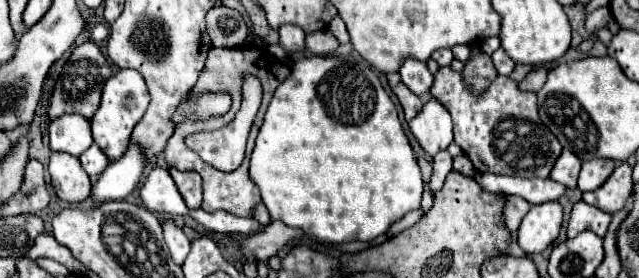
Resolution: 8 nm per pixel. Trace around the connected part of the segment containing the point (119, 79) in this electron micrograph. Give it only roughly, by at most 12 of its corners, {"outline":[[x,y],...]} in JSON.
{"outline":[[119,71],[91,119],[93,141],[117,161],[141,121],[149,91]]}

